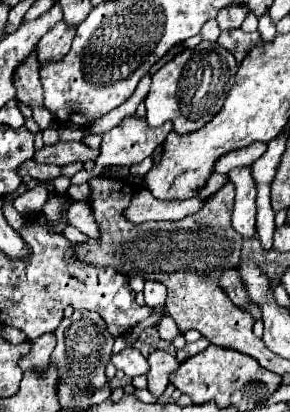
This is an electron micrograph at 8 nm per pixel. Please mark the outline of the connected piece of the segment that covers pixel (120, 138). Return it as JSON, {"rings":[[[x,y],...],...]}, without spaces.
{"rings":[[[126,117],[122,119],[122,123],[118,127],[114,127],[112,131],[108,131],[104,137],[102,137],[102,145],[100,145],[100,157],[96,159],[96,165],[91,171],[83,170],[79,171],[73,177],[70,178],[71,184],[83,184],[94,176],[100,174],[100,171],[104,167],[110,167],[110,165],[118,165],[118,167],[130,167],[134,163],[140,163],[144,161],[146,157],[150,157],[154,153],[154,149],[158,145],[162,144],[162,141],[166,139],[166,135],[172,131],[172,122],[167,121],[161,127],[148,127],[146,119],[142,117]]]}

